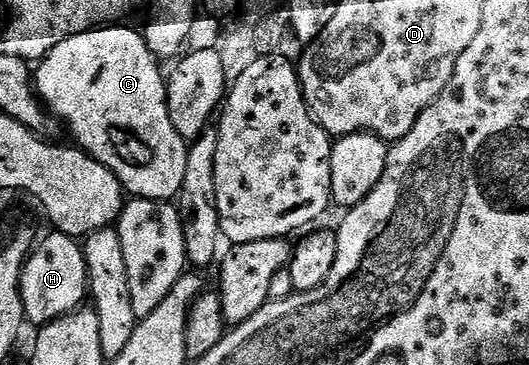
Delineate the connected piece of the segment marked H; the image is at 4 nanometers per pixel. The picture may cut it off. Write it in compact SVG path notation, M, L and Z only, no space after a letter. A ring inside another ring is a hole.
M51 232L33 245L32 252L24 262L20 277L20 295L25 319L33 327L45 326L81 309L89 297L88 269L84 259L84 247L77 239L59 232Z

